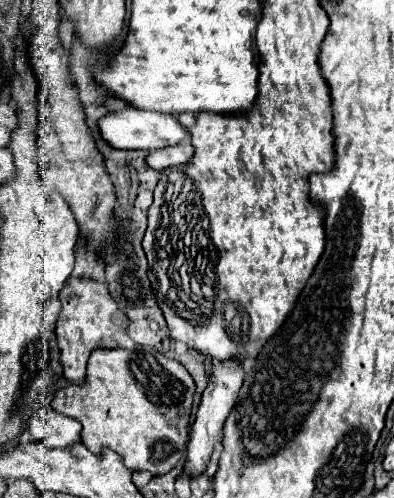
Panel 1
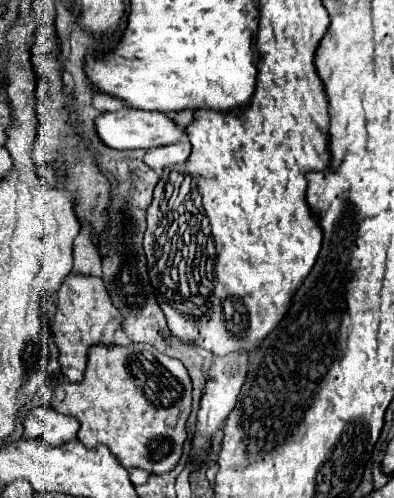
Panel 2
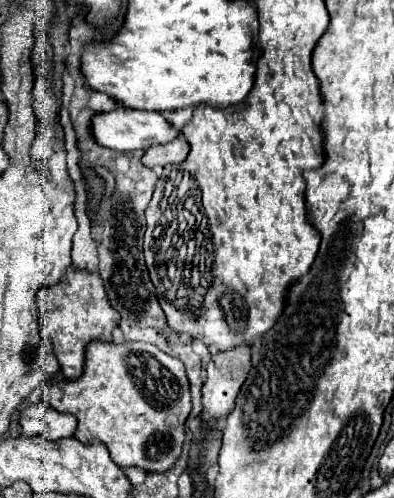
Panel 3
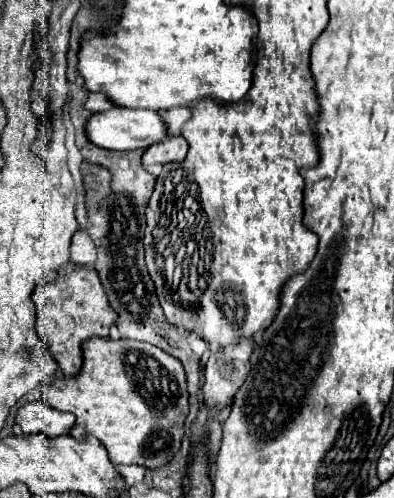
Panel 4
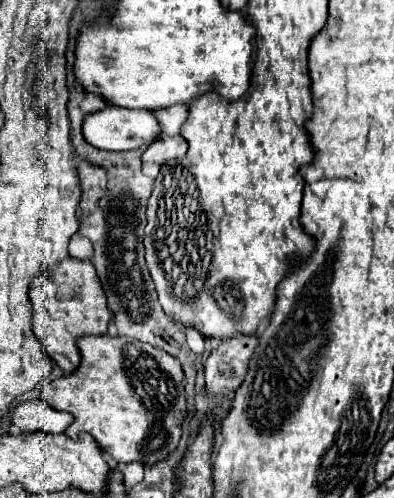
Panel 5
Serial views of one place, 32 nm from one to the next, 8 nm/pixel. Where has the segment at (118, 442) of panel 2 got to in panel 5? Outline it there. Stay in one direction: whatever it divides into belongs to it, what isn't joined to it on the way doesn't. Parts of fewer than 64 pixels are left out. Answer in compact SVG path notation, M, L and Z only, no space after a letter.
M84 336L82 340L76 340L76 346L80 348L80 364L76 372L56 378L54 382L42 386L44 402L48 402L54 410L68 412L74 416L72 424L66 428L64 434L78 438L78 434L86 430L100 444L102 450L110 452L110 456L118 464L154 464L164 460L172 450L176 450L182 434L180 426L186 416L186 398L182 384L184 372L180 368L180 362L160 348L154 348L138 340L128 340L124 336Z

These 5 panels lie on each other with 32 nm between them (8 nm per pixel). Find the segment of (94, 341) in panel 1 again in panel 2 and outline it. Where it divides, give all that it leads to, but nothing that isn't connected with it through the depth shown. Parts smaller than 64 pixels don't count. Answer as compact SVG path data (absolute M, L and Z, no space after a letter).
M70 274L64 278L64 284L58 288L56 294L44 294L40 298L42 310L56 306L52 316L46 316L46 332L54 338L58 346L58 362L62 366L64 376L70 382L80 382L84 378L88 348L94 344L114 344L114 330L122 328L122 314L114 308L104 282L98 276L84 276L84 274Z

